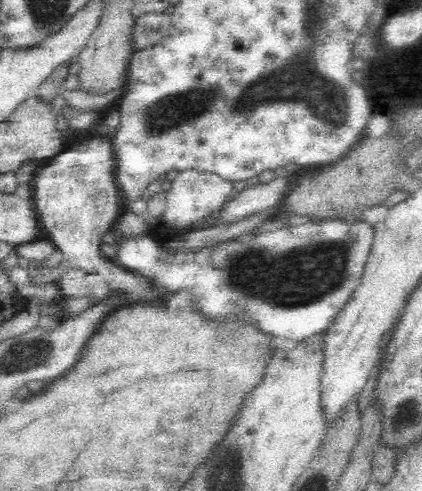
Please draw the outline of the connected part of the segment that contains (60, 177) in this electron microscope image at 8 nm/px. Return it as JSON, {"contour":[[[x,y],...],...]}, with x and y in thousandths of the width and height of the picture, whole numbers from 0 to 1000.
{"contour":[[[268,269],[256,271],[249,279],[235,279],[235,275],[230,279],[213,279],[204,271],[201,279],[197,287],[187,289],[187,295],[178,295],[168,303],[159,301],[154,308],[104,330],[100,336],[107,336],[107,340],[88,348],[81,365],[76,405],[83,409],[95,448],[102,452],[107,470],[116,475],[123,493],[149,513],[154,534],[147,546],[182,546],[199,548],[211,556],[235,556],[256,572],[263,595],[284,595],[289,601],[310,605],[310,609],[318,609],[334,621],[377,621],[386,609],[396,609],[393,597],[379,585],[372,585],[346,560],[329,556],[325,550],[296,546],[282,540],[275,530],[246,523],[235,509],[242,481],[254,470],[268,466],[270,454],[303,424],[294,411],[289,385],[275,371]]]}

